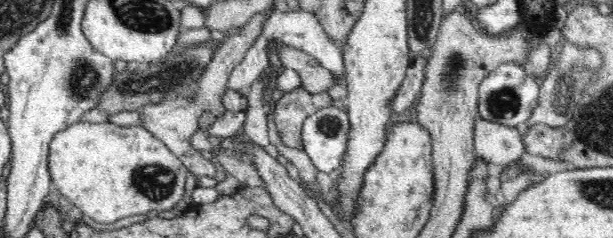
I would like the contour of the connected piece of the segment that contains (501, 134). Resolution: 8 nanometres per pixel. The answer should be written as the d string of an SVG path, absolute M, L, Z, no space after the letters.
M483 116L477 120L479 122L475 128L475 152L483 162L487 162L487 166L499 166L505 172L509 170L509 166L513 166L513 162L521 162L527 146L519 130L487 124Z

